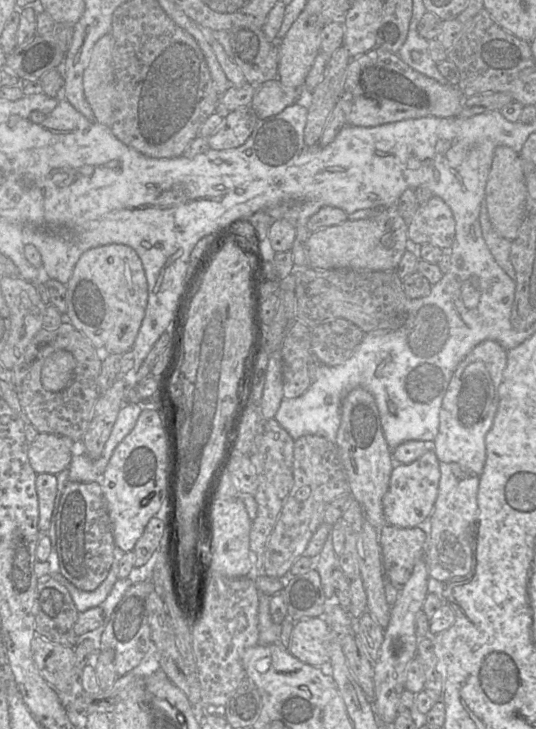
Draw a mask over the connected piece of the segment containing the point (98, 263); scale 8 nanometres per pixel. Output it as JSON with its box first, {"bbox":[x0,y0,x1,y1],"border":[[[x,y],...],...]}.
{"bbox":[63,244,148,354],"border":[[[109,244],[87,250],[76,263],[73,274],[66,284],[67,311],[63,322],[71,323],[82,332],[96,349],[105,349],[108,354],[123,354],[131,350],[148,302],[148,284],[142,261],[134,249],[123,244]]]}

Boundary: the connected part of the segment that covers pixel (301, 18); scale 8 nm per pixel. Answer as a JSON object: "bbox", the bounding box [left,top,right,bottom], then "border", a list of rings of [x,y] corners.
{"bbox":[277,12,323,88],"border":[[[301,12],[296,21],[278,45],[277,79],[287,88],[301,88],[320,52],[321,30],[323,26],[314,26],[309,22],[308,12]]]}

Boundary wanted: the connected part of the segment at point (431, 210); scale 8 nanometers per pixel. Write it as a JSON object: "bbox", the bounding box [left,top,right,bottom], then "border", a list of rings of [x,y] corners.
{"bbox":[408,195,455,250],"border":[[[434,195],[420,205],[408,222],[408,240],[449,250],[455,238],[455,219],[450,207]]]}

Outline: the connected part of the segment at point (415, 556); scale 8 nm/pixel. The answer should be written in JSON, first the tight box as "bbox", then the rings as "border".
{"bbox":[378,525,427,587],"border":[[[385,525],[378,530],[378,534],[386,579],[393,586],[401,587],[411,576],[414,566],[424,559],[424,547],[427,540],[426,529],[424,526],[400,528]]]}

